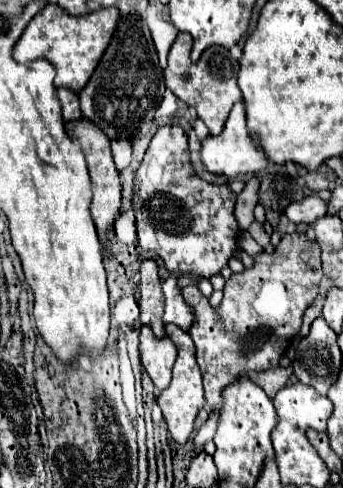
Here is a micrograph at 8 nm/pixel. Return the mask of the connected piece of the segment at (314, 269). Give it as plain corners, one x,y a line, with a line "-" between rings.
295,232
295,234
283,236
273,254
261,252
253,260
255,260
255,266
251,270
245,270
241,274
231,274
231,278
225,282
225,296
217,308
209,304
209,300
199,292
197,286
187,286
181,290
185,304
195,314
189,334
197,346
197,364
203,374
205,398
211,412
219,412
223,408
223,390
227,384
237,382
247,372
253,372
253,370
263,372
279,366
279,358
287,350
289,342
301,330
301,318
305,308
315,300
319,292
319,280
323,276
319,246
309,244
305,234

